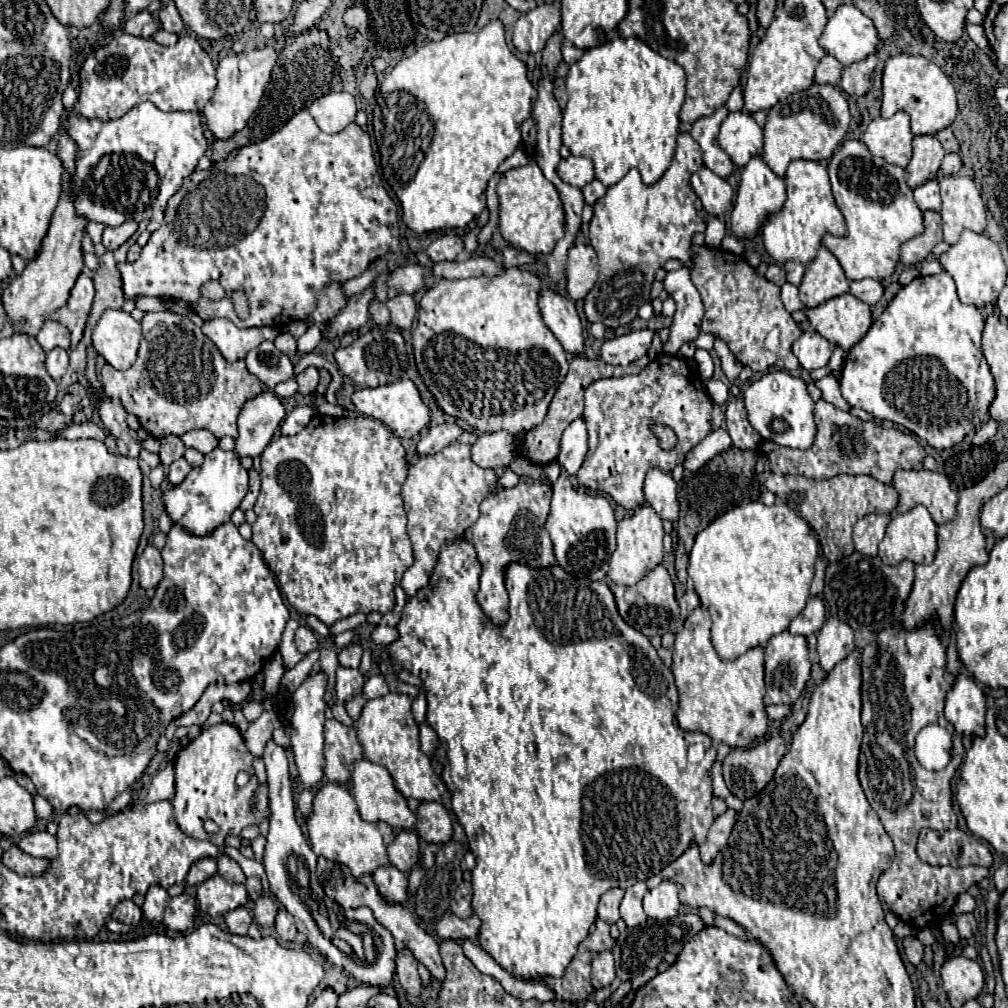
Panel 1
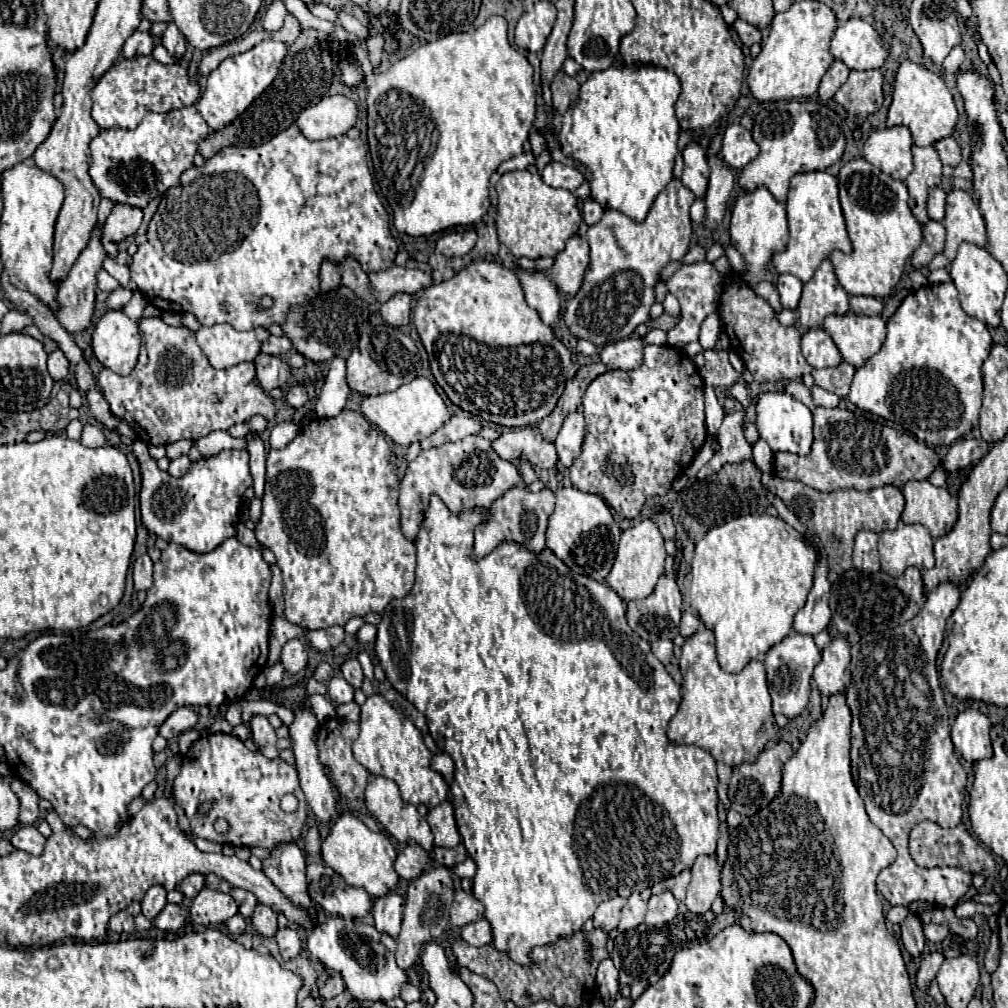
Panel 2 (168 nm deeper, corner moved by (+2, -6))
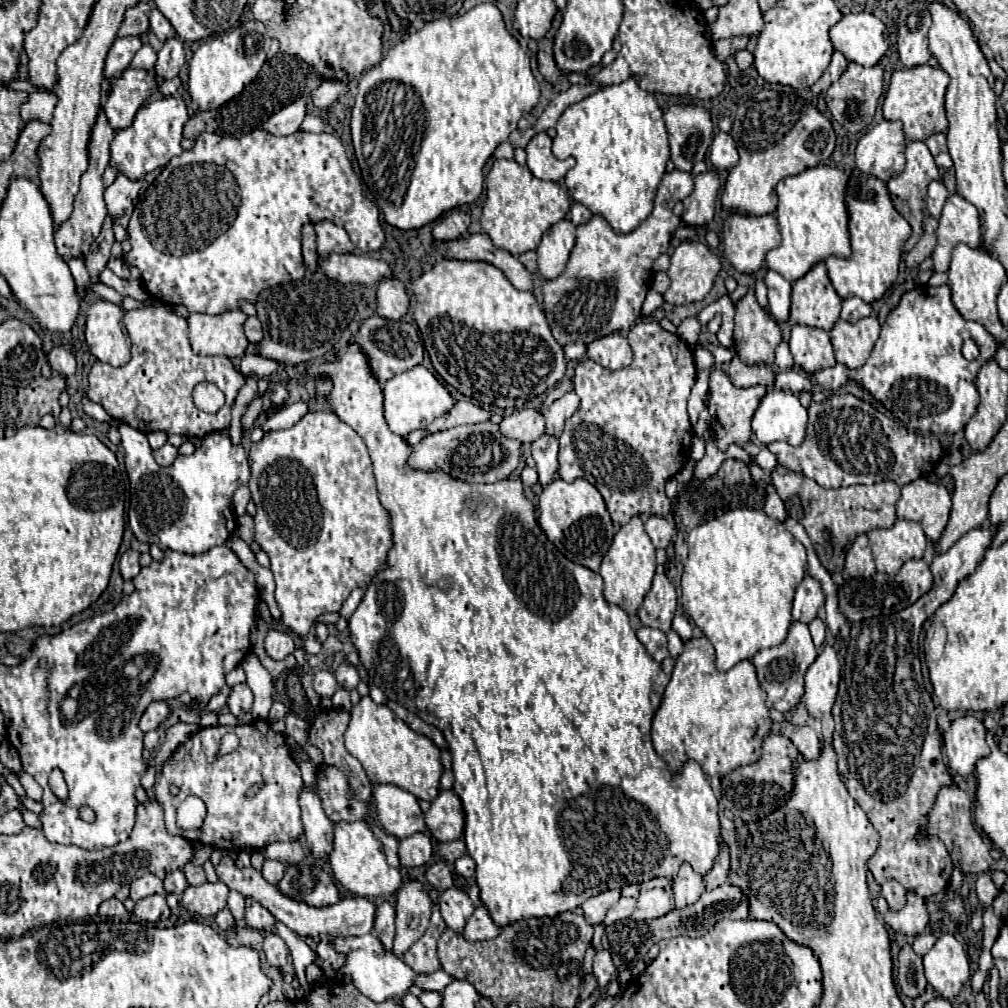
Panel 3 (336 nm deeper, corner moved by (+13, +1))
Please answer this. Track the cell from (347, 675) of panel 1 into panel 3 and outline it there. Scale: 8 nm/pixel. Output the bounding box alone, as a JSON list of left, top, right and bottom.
[314,670,338,698]

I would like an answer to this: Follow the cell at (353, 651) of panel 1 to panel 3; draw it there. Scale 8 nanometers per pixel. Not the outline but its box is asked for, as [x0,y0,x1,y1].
[334,662,360,690]

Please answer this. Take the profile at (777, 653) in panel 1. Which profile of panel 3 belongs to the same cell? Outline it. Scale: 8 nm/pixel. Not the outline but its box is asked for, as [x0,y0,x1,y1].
[752,622,818,712]

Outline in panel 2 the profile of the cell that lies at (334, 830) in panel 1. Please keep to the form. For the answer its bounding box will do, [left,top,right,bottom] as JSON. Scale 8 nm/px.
[321,813,399,897]

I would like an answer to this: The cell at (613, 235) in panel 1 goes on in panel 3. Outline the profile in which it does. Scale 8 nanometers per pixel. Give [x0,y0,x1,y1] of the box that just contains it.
[542,170,694,346]

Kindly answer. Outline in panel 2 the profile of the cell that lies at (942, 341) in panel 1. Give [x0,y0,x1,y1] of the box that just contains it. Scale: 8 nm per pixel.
[847,281,993,447]

